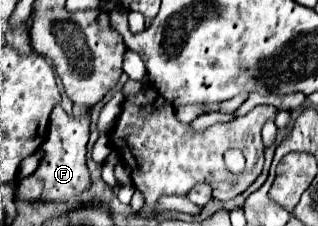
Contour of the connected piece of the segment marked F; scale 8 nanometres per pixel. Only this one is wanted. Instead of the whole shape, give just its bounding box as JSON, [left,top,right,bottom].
[17,106,91,202]

